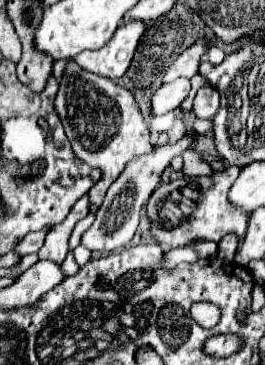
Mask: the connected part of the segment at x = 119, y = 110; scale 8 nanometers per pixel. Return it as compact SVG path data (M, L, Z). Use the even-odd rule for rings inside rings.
M68 61L54 105L62 119L74 155L90 167L102 171L100 181L88 191L90 201L100 205L108 187L122 173L124 165L132 161L132 157L140 157L152 151L148 125L144 123L144 117L130 91L122 89L114 81L108 81L106 77L84 73L84 69L76 65L76 61Z

